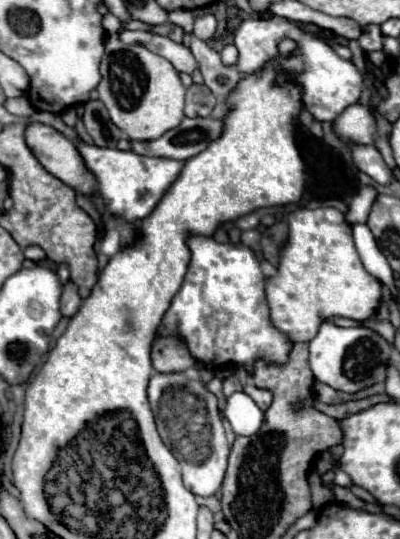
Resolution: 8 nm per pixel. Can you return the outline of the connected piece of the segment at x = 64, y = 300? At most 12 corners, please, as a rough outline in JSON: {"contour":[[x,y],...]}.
{"contour":[[69,280],[61,296],[61,314],[71,318],[81,306],[77,286]]}

